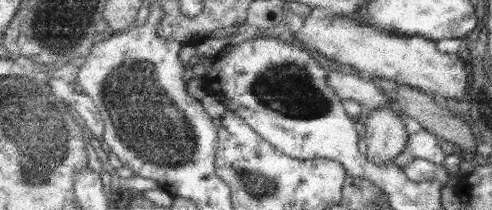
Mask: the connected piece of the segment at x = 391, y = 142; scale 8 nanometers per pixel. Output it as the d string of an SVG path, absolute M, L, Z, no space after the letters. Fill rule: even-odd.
M390 109L370 111L364 119L366 132L362 150L370 162L388 164L406 150L409 135L401 114Z

